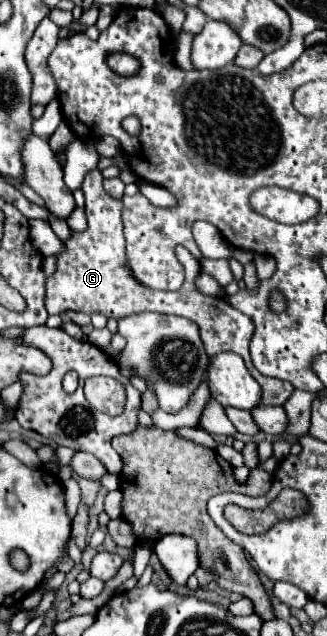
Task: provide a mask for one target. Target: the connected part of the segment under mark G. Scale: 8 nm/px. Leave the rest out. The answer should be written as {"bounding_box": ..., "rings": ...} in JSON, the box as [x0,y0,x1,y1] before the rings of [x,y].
{"bounding_box":[45,168,295,406],"rings":[[[95,168],[95,170],[89,170],[87,176],[83,178],[85,213],[89,220],[89,228],[85,232],[73,232],[71,240],[65,242],[67,252],[57,256],[57,270],[51,278],[47,278],[47,298],[45,298],[47,312],[49,314],[63,314],[67,310],[87,312],[87,314],[101,312],[107,318],[125,318],[129,314],[149,310],[149,312],[189,318],[199,326],[201,340],[205,344],[207,354],[215,356],[219,352],[237,352],[243,356],[247,370],[263,388],[261,406],[281,406],[293,394],[295,388],[285,380],[267,378],[259,374],[259,370],[255,370],[249,356],[249,342],[255,332],[255,324],[251,322],[249,316],[229,306],[223,298],[205,296],[195,288],[195,278],[199,276],[201,266],[187,248],[179,246],[175,250],[175,256],[185,270],[185,282],[179,292],[151,290],[131,276],[131,270],[127,266],[127,256],[125,256],[125,236],[123,236],[123,224],[121,224],[123,204],[105,192],[99,176],[101,172]]]}

